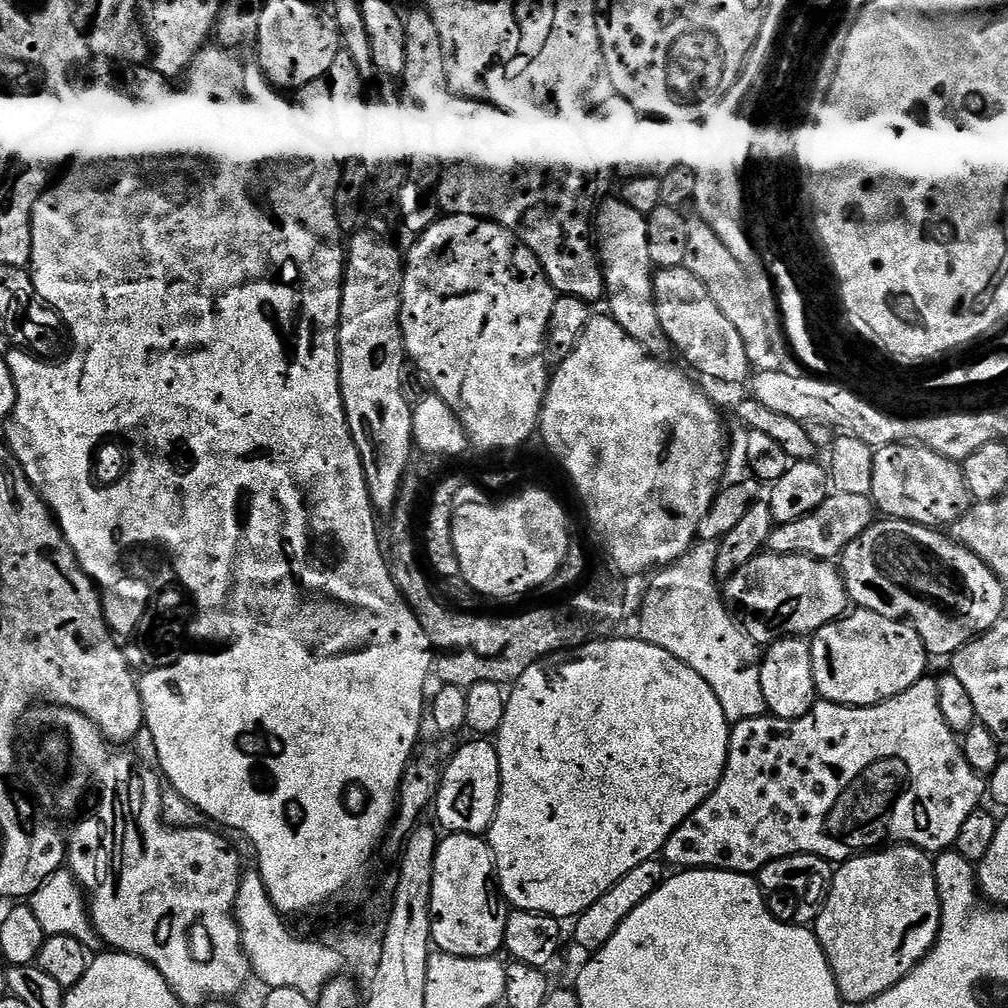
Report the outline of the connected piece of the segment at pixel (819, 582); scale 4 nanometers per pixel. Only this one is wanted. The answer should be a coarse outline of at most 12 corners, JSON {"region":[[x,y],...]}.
{"region":[[755,556],[726,600],[761,646],[850,608],[835,563]]}

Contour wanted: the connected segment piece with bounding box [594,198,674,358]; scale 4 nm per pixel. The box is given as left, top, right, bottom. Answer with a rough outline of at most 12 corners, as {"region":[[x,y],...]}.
{"region":[[599,201],[607,315],[657,358],[674,349],[654,294],[648,218]]}

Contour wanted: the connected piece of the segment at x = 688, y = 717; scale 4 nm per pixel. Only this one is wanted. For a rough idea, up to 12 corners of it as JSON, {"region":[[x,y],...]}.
{"region":[[645,640],[511,685],[486,839],[581,916],[718,786],[714,690]]}

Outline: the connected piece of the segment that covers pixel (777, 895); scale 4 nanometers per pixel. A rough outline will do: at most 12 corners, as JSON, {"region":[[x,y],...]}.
{"region":[[799,852],[760,869],[774,918],[812,926],[833,865]]}

